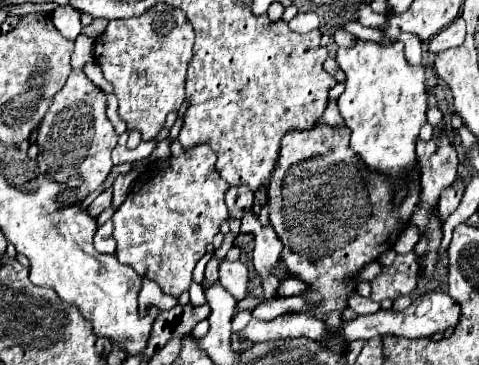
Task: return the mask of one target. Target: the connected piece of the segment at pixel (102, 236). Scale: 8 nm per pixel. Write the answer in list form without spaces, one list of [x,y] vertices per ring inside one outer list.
[[[110,221],[104,223],[104,225],[96,231],[96,235],[94,235],[94,247],[96,247],[98,253],[115,254],[116,241],[114,237],[112,237],[112,223],[110,223]]]

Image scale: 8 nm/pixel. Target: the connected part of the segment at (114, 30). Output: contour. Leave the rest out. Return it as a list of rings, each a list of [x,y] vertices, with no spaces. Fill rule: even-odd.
[[[154,5],[144,15],[132,19],[112,19],[106,31],[96,39],[94,61],[100,65],[104,79],[114,87],[114,95],[118,99],[118,117],[124,119],[128,131],[138,129],[142,133],[142,141],[150,141],[162,129],[164,119],[170,111],[180,109],[184,103],[184,81],[186,67],[192,59],[194,45],[194,29],[188,23],[186,15],[170,5]]]

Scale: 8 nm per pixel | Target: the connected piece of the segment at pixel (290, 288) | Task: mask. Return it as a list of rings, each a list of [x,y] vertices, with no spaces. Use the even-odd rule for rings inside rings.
[[[284,279],[282,283],[280,283],[280,287],[278,287],[278,295],[280,297],[290,297],[290,295],[298,295],[298,293],[302,293],[302,291],[306,291],[306,285],[300,281],[300,279]]]

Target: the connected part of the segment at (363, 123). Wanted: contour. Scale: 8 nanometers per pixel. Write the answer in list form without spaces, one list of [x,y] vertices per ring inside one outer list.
[[[358,39],[352,47],[340,47],[336,53],[336,61],[340,69],[346,73],[346,91],[338,99],[338,109],[350,129],[350,147],[364,161],[370,171],[376,171],[388,179],[394,189],[392,203],[398,205],[408,193],[408,177],[416,167],[416,141],[418,133],[426,123],[428,111],[428,95],[424,85],[424,67],[412,67],[406,63],[402,43],[394,43],[392,47],[380,47],[374,41]]]

